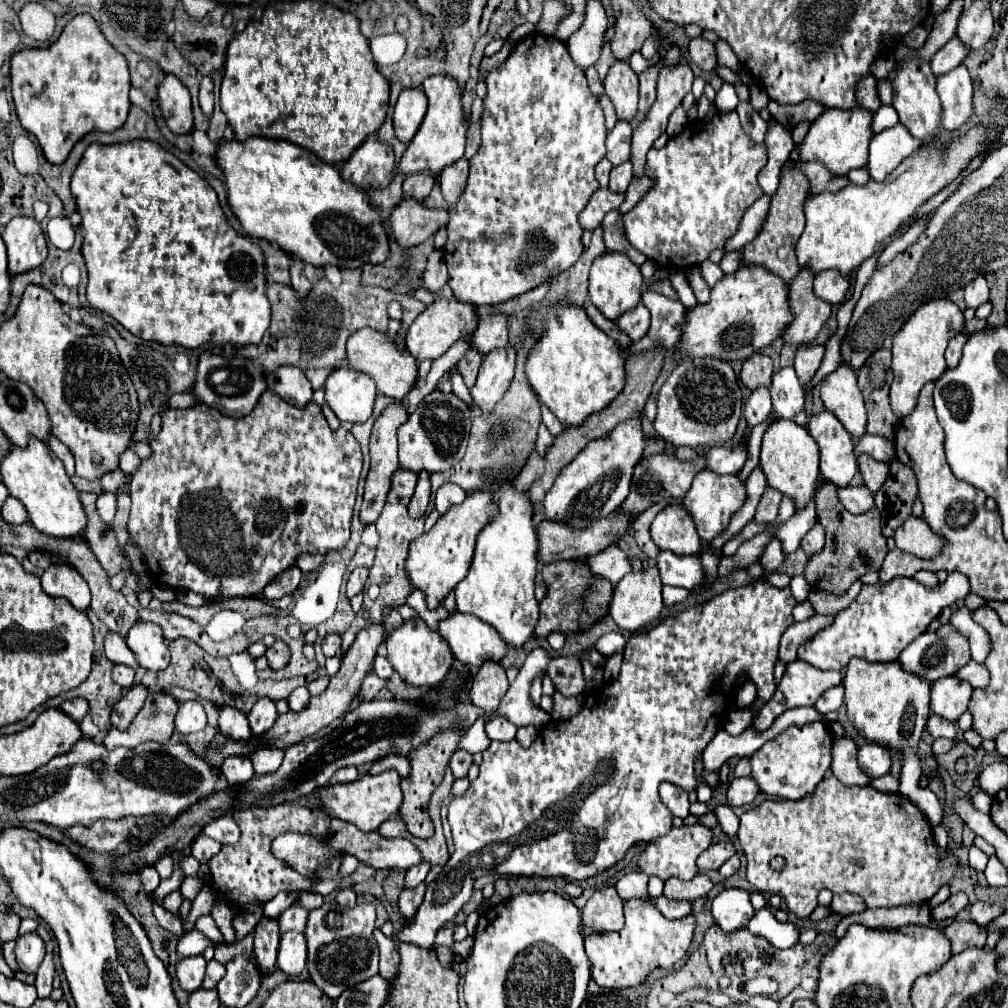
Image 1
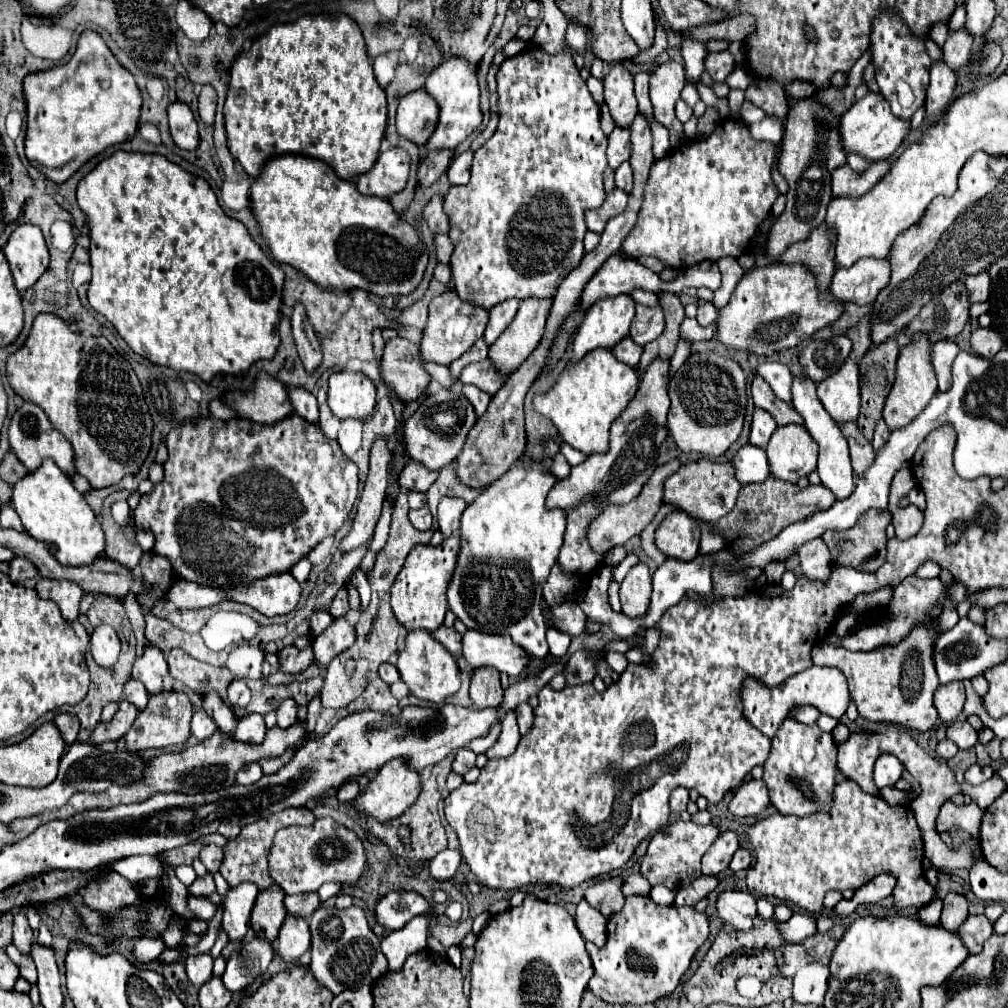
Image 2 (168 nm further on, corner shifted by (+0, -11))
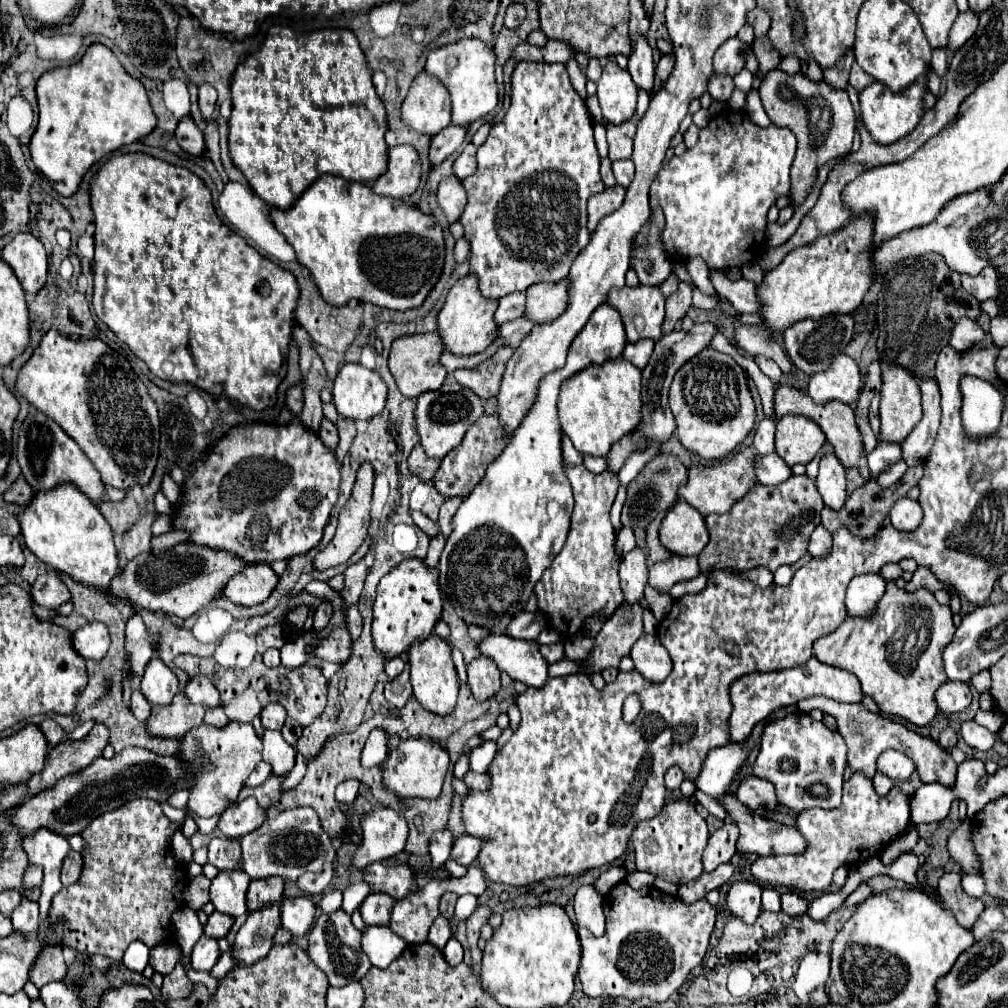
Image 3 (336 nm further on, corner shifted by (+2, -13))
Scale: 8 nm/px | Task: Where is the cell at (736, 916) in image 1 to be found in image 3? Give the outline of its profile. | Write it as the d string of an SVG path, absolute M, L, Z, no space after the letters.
M737 882L727 892L727 908L745 924L753 924L761 912L761 886L755 882Z

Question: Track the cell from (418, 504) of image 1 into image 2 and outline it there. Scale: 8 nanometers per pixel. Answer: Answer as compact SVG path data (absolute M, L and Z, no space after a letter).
M425 504L423 508L419 508L419 510L411 510L411 512L409 512L409 520L411 520L411 524L413 524L417 530L431 530L431 526L433 526L431 512L429 512L427 504Z

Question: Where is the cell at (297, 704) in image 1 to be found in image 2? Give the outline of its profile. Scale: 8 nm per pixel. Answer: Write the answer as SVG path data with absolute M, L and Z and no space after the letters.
M287 698L285 702L281 702L281 706L277 708L277 726L279 728L289 728L297 722L297 704Z

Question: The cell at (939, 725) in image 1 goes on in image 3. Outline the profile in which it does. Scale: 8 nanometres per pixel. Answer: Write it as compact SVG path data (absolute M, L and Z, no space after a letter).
M967 720L967 722L961 722L961 728L959 728L959 736L975 750L989 750L995 742L995 734L991 734L987 728L979 726L977 722L973 720Z

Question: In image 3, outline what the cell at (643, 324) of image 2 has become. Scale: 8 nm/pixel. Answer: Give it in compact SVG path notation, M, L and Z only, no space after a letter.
M625 286L621 290L611 290L607 302L621 312L629 342L643 338L659 340L665 316L665 300L657 286Z

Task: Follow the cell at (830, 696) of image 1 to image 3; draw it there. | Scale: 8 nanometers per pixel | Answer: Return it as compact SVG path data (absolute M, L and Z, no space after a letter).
M769 716L753 728L751 736L747 738L747 744L727 744L727 746L711 750L705 758L705 764L701 768L701 774L695 786L715 800L725 796L725 792L729 792L733 784L735 772L739 770L739 766L743 766L743 762L747 760L755 744L761 740L767 724L769 724Z

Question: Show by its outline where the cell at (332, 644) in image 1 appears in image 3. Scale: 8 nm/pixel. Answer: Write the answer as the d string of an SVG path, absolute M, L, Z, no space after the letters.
M351 606L347 612L347 620L345 620L347 630L351 632L351 640L357 640L361 636L361 614L357 610L357 606Z

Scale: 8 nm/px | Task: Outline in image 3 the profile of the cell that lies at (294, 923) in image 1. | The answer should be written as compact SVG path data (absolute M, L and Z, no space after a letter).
M334 848L327 850L327 856L325 856L325 864L323 872L319 874L303 874L299 880L297 880L297 888L301 894L305 896L319 896L325 892L325 888L329 886L329 882L333 878L333 860L335 858L336 851Z

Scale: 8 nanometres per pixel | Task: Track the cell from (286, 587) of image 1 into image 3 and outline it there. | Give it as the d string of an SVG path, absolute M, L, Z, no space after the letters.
M249 564L223 586L221 596L241 606L257 606L275 592L277 584L279 576L269 564Z

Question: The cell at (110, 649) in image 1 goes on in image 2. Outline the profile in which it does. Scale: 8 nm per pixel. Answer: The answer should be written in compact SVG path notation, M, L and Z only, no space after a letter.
M109 624L97 626L93 630L93 634L91 634L89 650L91 650L91 656L95 658L97 664L113 666L113 662L117 662L117 656L121 652L121 644L119 644L117 632Z

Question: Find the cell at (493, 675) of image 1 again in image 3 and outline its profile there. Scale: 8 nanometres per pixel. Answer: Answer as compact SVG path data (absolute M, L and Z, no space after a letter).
M485 656L473 660L469 666L467 666L467 684L471 688L471 694L477 702L485 702L489 698L493 698L499 688L501 688L501 672L499 668Z

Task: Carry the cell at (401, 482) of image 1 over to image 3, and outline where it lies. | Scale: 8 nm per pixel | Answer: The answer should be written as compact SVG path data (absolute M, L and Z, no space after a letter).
M417 444L417 446L413 448L413 452L409 454L407 468L409 468L411 474L417 474L421 480L427 482L427 480L433 480L437 468L439 468L439 460L429 458L429 456L423 452L421 444Z

